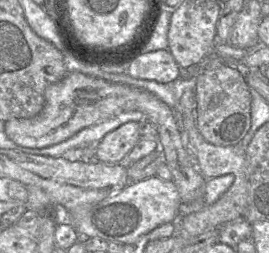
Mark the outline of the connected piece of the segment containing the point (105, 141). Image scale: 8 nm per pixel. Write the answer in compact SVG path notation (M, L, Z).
M125 123L107 133L94 146L94 160L107 164L123 164L140 138L140 123Z

